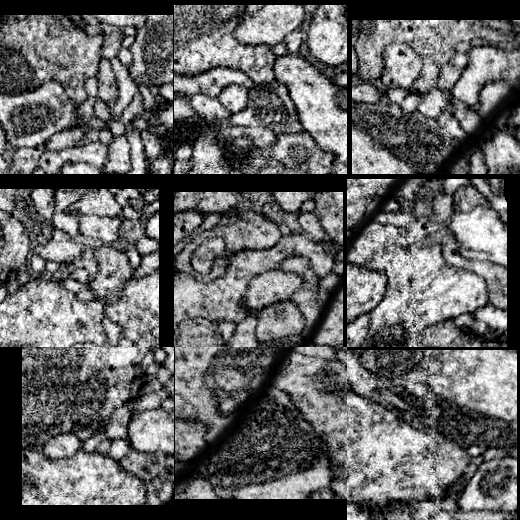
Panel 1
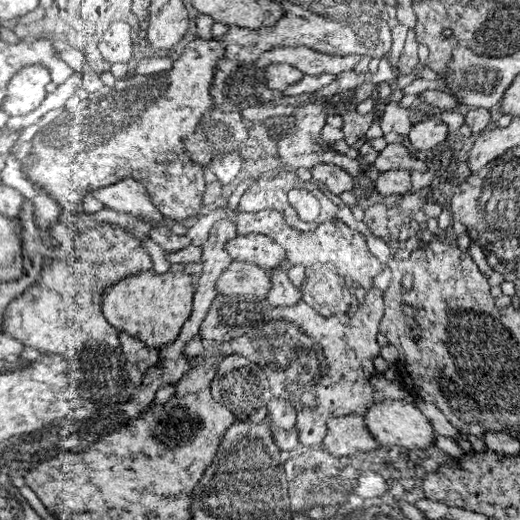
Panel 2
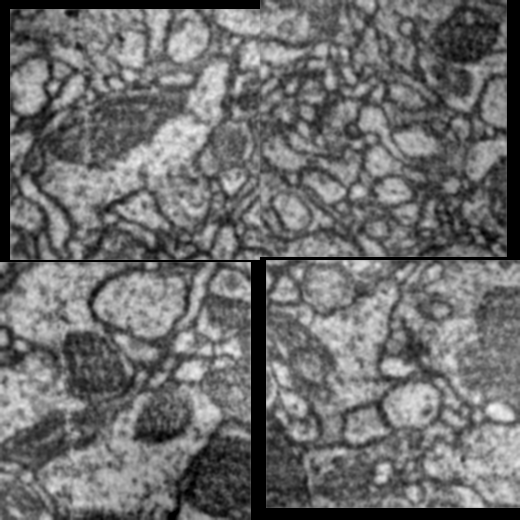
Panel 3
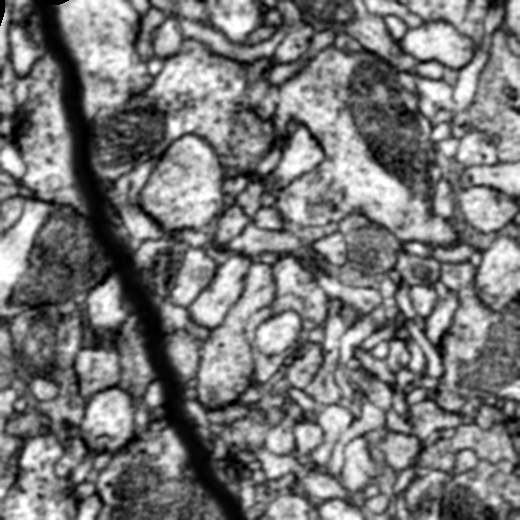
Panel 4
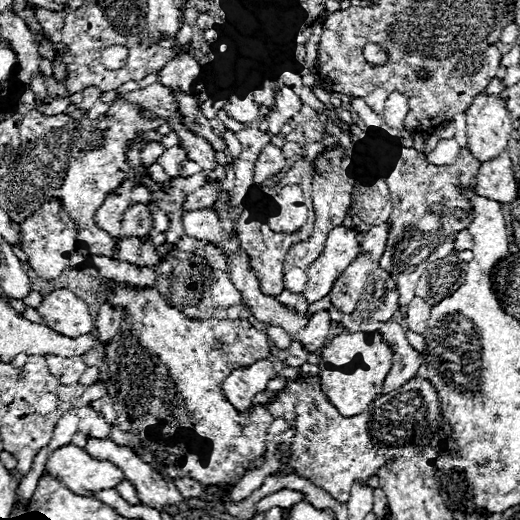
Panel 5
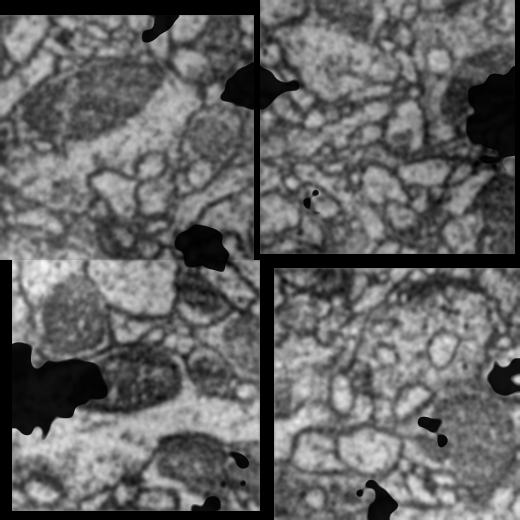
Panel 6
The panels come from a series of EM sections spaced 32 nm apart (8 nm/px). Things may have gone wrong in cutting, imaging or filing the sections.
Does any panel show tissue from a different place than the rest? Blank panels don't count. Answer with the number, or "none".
none

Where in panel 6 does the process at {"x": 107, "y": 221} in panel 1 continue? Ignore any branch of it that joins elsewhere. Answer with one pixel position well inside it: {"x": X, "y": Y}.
{"x": 402, "y": 218}

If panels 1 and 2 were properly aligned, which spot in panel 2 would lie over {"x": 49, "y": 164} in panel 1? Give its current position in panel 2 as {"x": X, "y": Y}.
{"x": 457, "y": 123}

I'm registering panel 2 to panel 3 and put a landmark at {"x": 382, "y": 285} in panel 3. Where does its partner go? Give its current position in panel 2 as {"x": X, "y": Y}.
{"x": 369, "y": 291}

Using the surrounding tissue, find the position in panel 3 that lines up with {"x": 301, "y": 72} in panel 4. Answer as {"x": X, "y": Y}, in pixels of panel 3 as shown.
{"x": 58, "y": 207}

